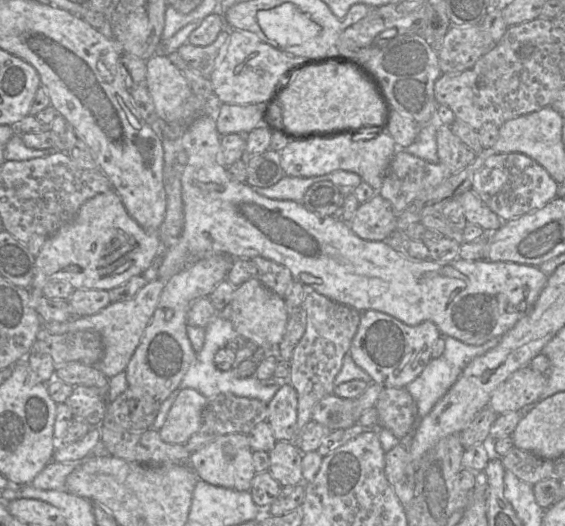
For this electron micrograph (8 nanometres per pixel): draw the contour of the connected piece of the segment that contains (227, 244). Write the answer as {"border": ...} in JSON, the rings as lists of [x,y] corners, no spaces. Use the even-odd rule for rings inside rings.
{"border":[[[208,113],[196,119],[180,137],[181,145],[188,157],[180,177],[184,224],[177,240],[163,249],[158,259],[155,278],[148,281],[134,297],[111,302],[95,314],[72,317],[65,322],[42,322],[42,328],[53,334],[79,330],[99,333],[104,353],[96,366],[108,379],[127,368],[144,330],[152,319],[161,292],[170,278],[199,259],[214,254],[244,259],[259,256],[272,260],[287,267],[292,273],[293,281],[299,282],[305,293],[315,290],[332,301],[353,307],[360,312],[376,310],[410,326],[431,321],[438,327],[442,336],[451,336],[470,345],[481,345],[491,338],[501,337],[513,328],[530,312],[547,283],[548,275],[538,266],[528,264],[460,258],[449,261],[411,260],[384,241],[361,239],[351,230],[349,224],[331,216],[313,213],[301,202],[264,197],[246,182],[241,183],[232,179],[227,167],[218,163],[220,139],[214,115]]]}

